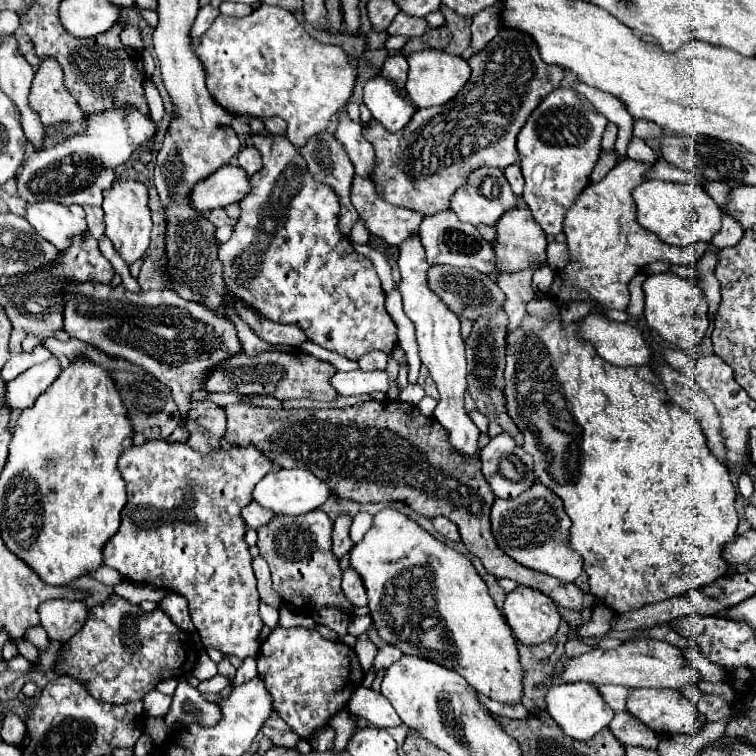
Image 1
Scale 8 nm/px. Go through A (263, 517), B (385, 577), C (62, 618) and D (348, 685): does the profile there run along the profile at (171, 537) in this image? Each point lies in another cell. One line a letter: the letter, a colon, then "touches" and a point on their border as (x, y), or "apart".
A: touches (241, 514)
B: apart
C: apart
D: touches (259, 649)

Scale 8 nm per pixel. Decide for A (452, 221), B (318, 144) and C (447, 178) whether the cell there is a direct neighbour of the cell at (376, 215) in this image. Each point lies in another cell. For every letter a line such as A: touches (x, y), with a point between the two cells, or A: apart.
A: touches (420, 225)
B: touches (351, 200)
C: touches (395, 205)

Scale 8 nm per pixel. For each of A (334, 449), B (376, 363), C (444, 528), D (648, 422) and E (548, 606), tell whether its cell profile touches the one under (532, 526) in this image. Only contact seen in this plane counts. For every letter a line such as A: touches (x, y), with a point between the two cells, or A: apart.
A: touches (513, 558)
B: apart
C: apart
D: touches (569, 519)
E: apart

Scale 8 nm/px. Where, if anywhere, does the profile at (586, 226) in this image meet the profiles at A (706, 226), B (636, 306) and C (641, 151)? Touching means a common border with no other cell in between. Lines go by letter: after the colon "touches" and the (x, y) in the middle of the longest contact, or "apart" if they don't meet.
A: touches (653, 232)
B: touches (628, 288)
C: touches (639, 160)

